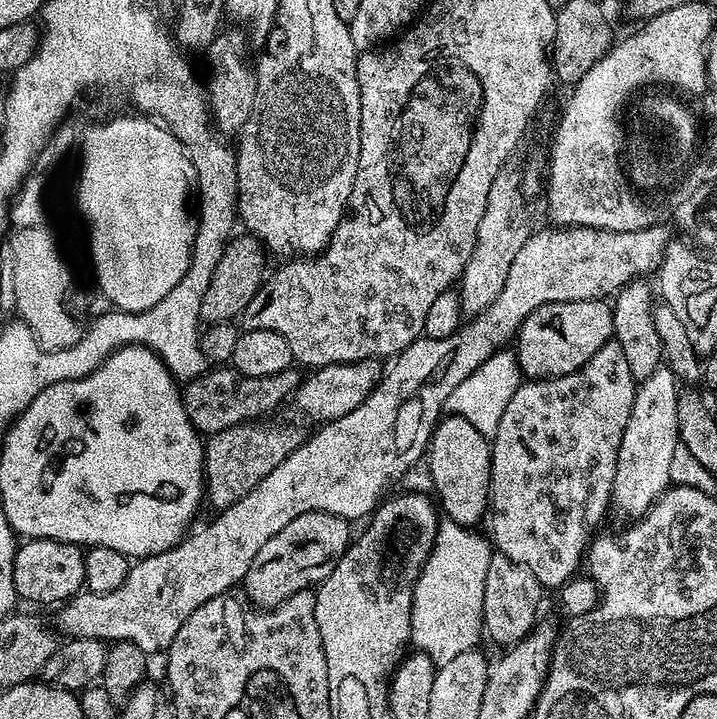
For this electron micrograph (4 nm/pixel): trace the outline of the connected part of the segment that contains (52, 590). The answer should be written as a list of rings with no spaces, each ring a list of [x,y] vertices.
[[[25,539],[14,558],[14,590],[21,601],[63,605],[84,588],[84,552],[61,540]]]

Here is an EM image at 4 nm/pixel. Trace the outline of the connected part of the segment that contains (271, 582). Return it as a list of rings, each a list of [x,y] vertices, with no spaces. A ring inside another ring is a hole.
[[[307,512],[282,526],[282,530],[254,554],[254,562],[250,562],[250,570],[246,570],[242,589],[247,603],[260,610],[276,608],[296,592],[319,585],[344,557],[350,543],[348,528],[349,521],[325,512]]]

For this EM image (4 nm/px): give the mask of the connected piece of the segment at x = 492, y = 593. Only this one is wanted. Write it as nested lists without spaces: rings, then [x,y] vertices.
[[[499,554],[493,555],[490,562],[490,570],[486,570],[486,586],[484,587],[484,627],[483,631],[496,644],[504,644],[503,646],[511,646],[517,644],[519,640],[525,640],[528,633],[536,627],[538,617],[536,611],[540,608],[540,599],[546,596],[545,589],[540,587],[538,578],[534,578],[534,574],[530,574],[530,570],[526,570],[526,566],[518,566],[518,562],[514,562],[510,558]]]

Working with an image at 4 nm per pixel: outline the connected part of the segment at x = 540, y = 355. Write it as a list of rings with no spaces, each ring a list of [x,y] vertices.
[[[604,298],[538,306],[538,310],[525,318],[514,337],[516,362],[521,373],[528,378],[565,376],[590,362],[590,358],[613,339],[612,310],[613,305]]]

